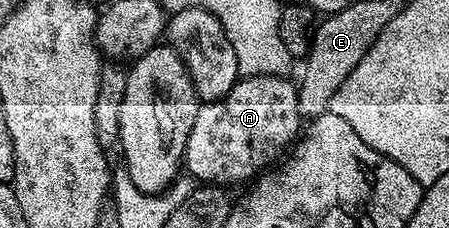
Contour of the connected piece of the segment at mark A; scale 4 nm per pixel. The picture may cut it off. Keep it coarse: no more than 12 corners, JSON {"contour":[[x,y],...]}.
{"contour":[[239,79],[199,107],[185,171],[231,186],[269,169],[303,120],[293,79]]}

